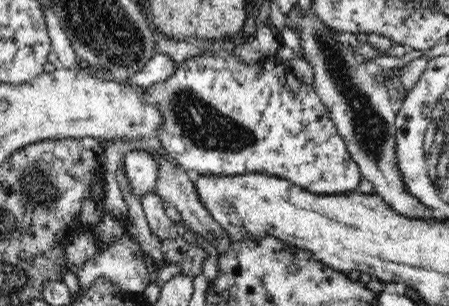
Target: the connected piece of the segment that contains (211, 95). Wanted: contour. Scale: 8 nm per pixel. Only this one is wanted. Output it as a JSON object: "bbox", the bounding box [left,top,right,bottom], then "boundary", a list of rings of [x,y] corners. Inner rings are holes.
{"bbox":[145,51,363,195],"boundary":[[[205,51],[202,55],[188,58],[181,66],[176,65],[174,73],[166,81],[153,84],[147,90],[145,97],[147,97],[147,101],[153,101],[153,103],[158,104],[159,111],[163,112],[165,122],[163,122],[163,128],[159,132],[161,146],[171,158],[177,160],[181,169],[185,171],[191,170],[200,175],[217,177],[265,173],[265,175],[271,177],[287,180],[289,183],[295,184],[297,187],[305,189],[305,191],[313,192],[315,195],[345,195],[346,192],[354,191],[363,178],[359,165],[355,163],[350,152],[347,151],[346,140],[337,132],[337,127],[333,124],[325,105],[319,99],[319,95],[315,92],[313,85],[307,85],[306,82],[297,80],[297,76],[291,71],[291,67],[281,58],[278,58],[277,53],[269,56],[262,55],[259,61],[249,65],[239,61],[233,52],[223,59]]]}

